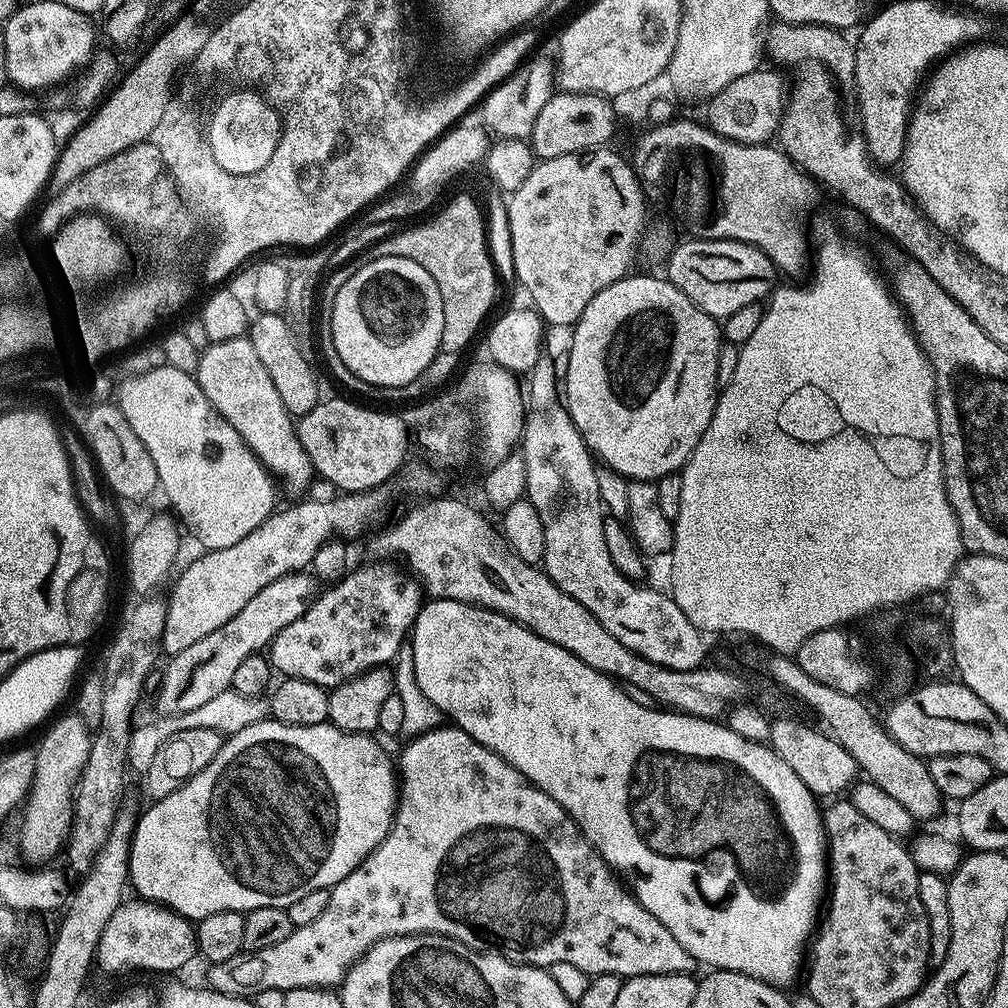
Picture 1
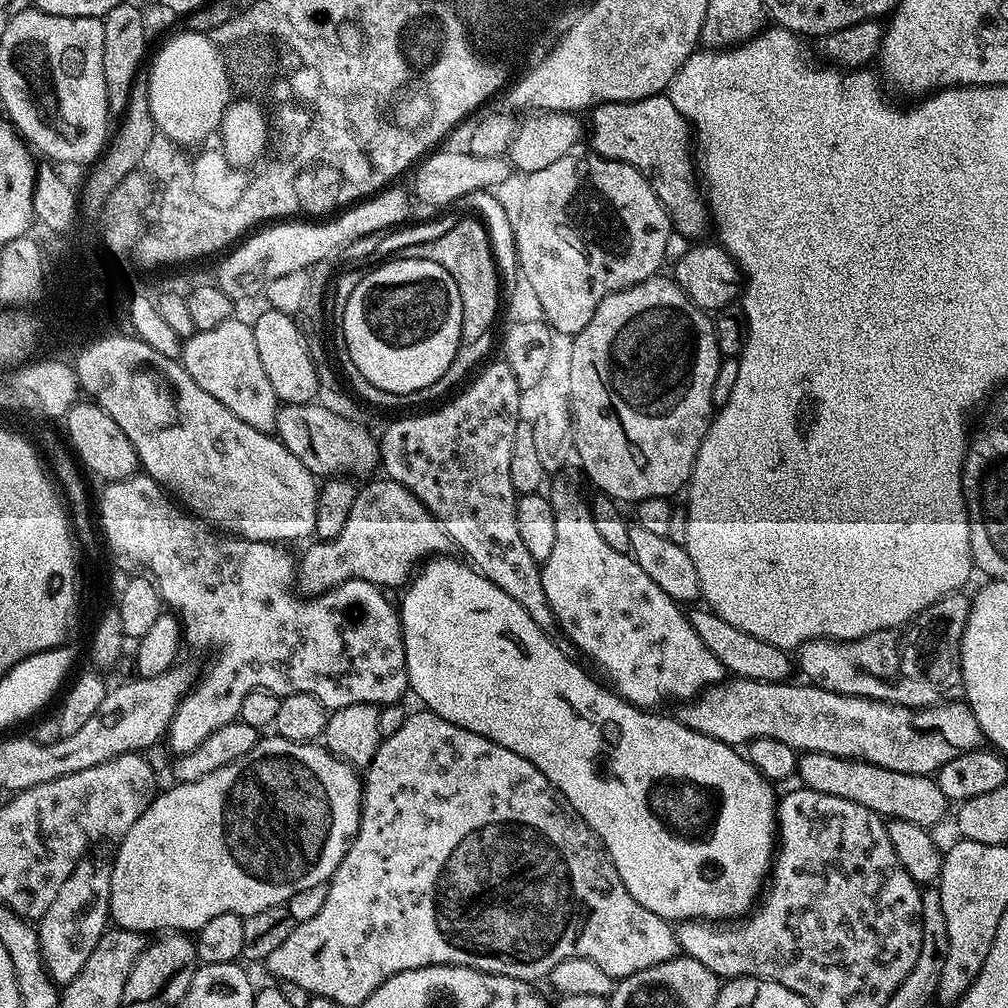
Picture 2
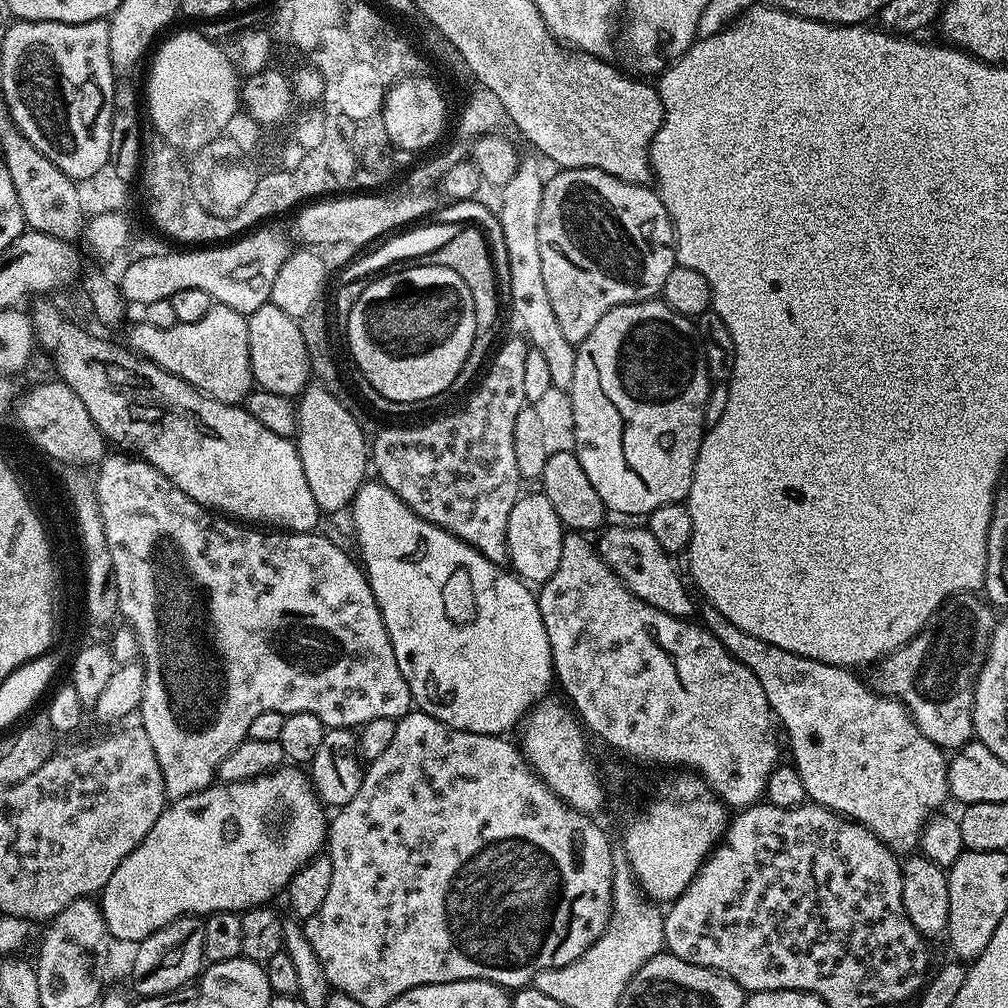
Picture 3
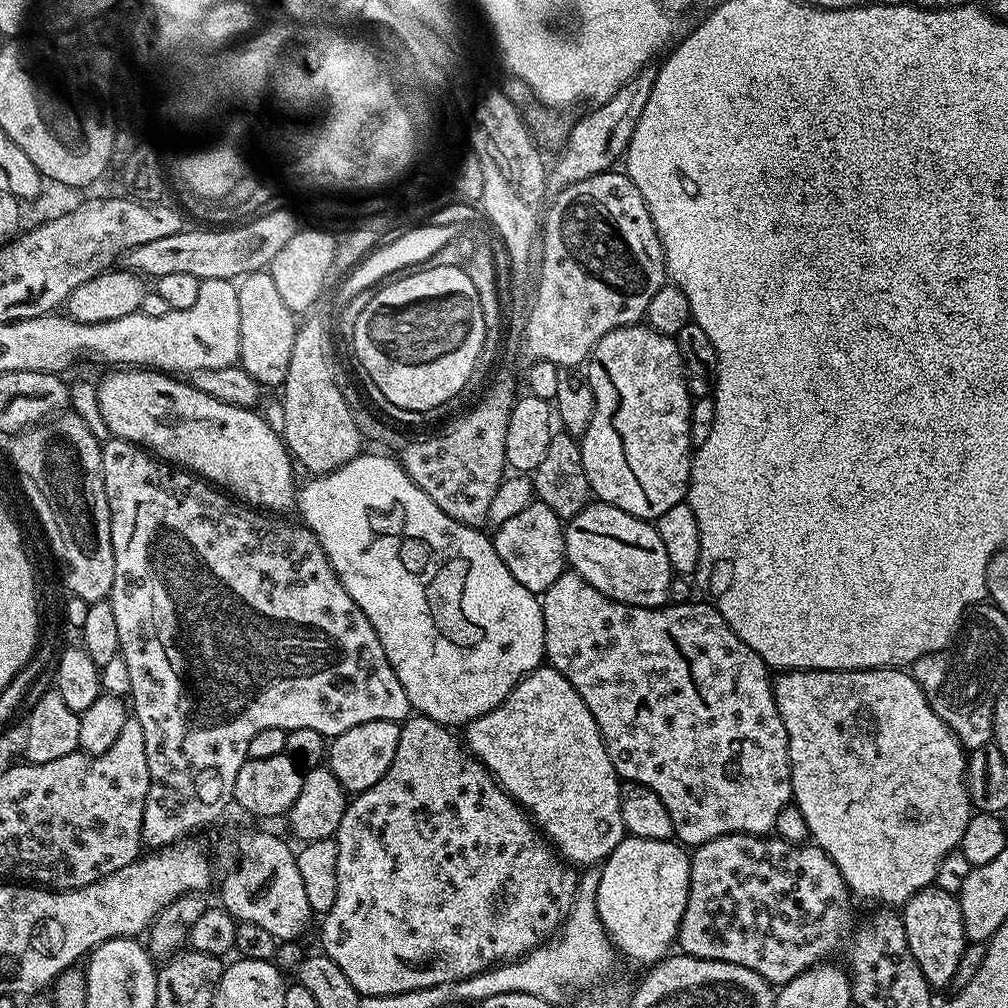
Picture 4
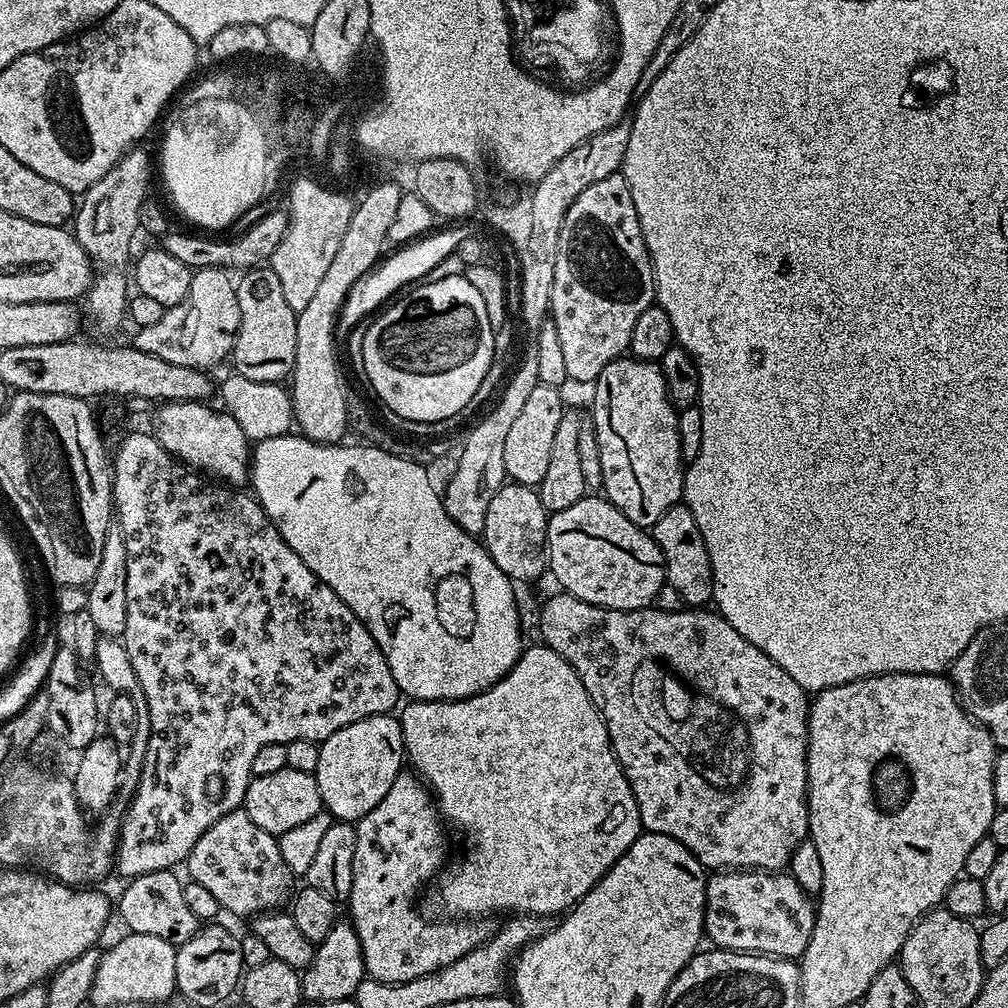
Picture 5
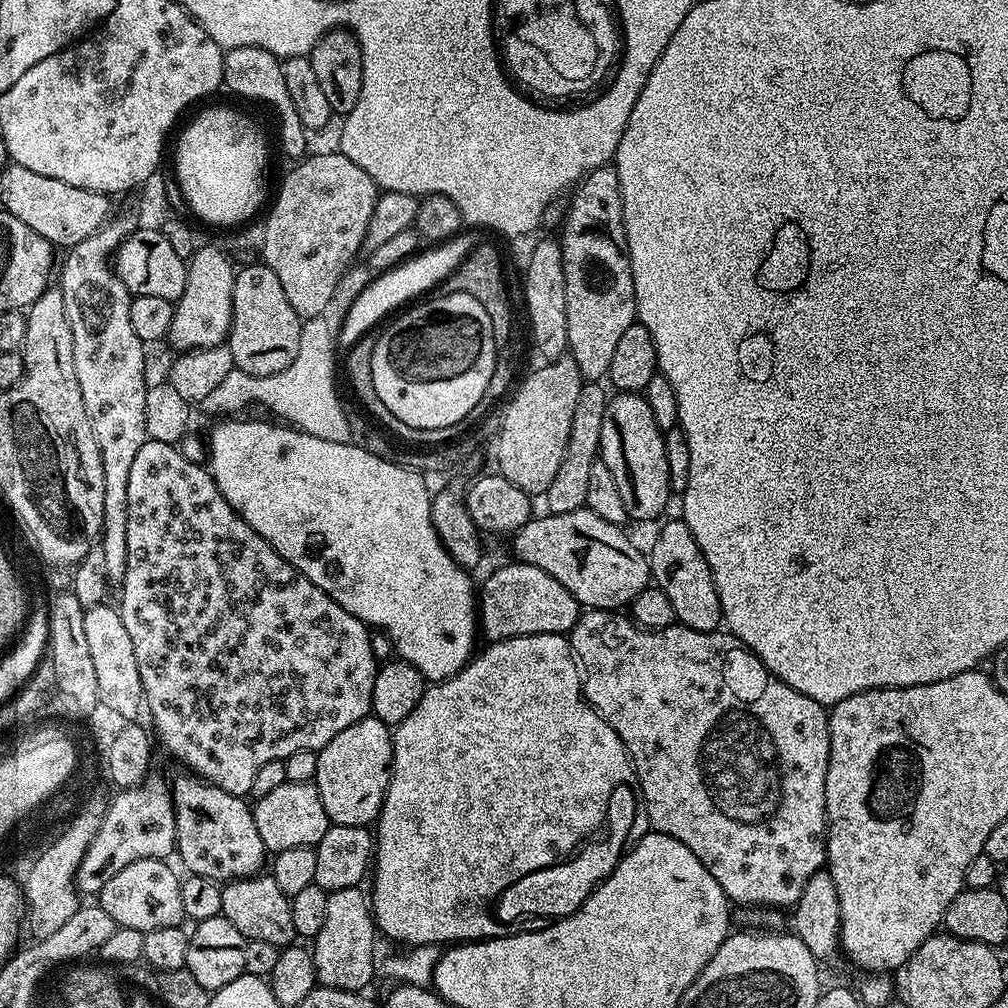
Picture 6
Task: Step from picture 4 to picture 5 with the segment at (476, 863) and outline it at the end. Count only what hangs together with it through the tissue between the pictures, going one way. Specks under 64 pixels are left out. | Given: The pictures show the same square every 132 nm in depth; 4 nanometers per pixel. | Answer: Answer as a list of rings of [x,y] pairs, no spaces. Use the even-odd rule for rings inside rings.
[[[401,771],[400,776],[394,778],[394,786],[386,790],[386,798],[382,798],[382,802],[378,802],[378,806],[374,806],[370,814],[355,821],[354,827],[354,880],[346,907],[352,915],[350,923],[356,931],[356,940],[360,943],[365,973],[371,979],[383,984],[405,984],[414,978],[437,972],[442,966],[450,966],[450,962],[458,962],[458,958],[470,954],[470,950],[488,939],[490,928],[479,919],[460,918],[452,922],[456,924],[424,924],[419,910],[416,909],[416,895],[420,892],[420,884],[426,883],[432,875],[433,879],[445,867],[445,825],[429,789],[411,771]]]

